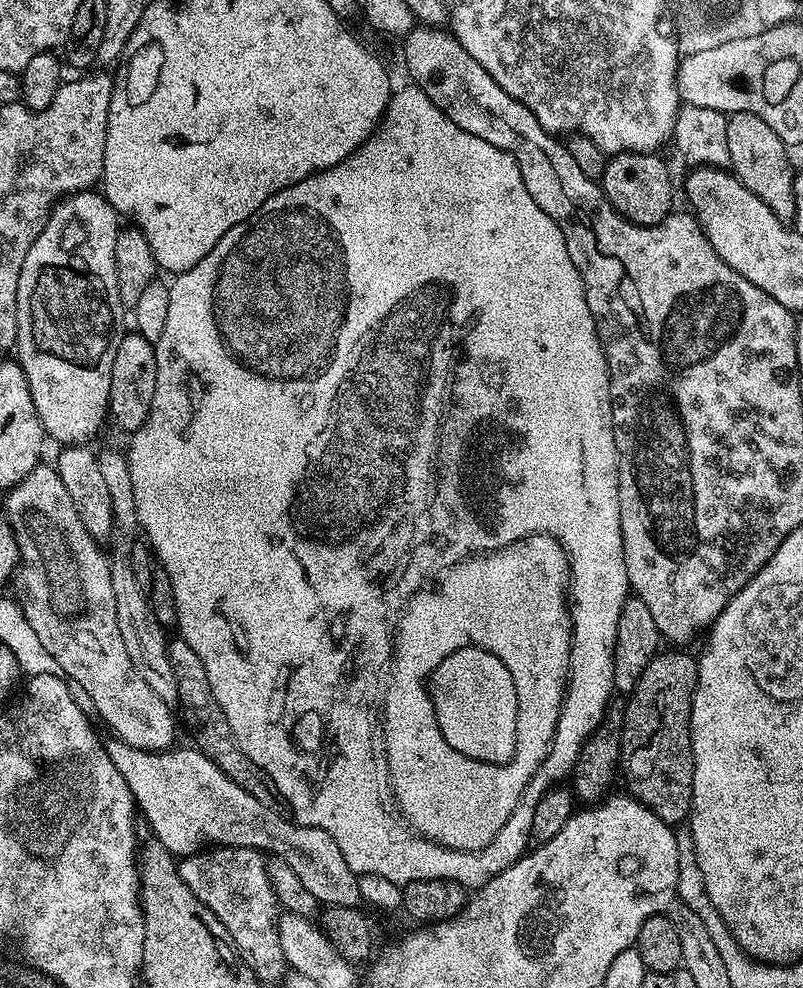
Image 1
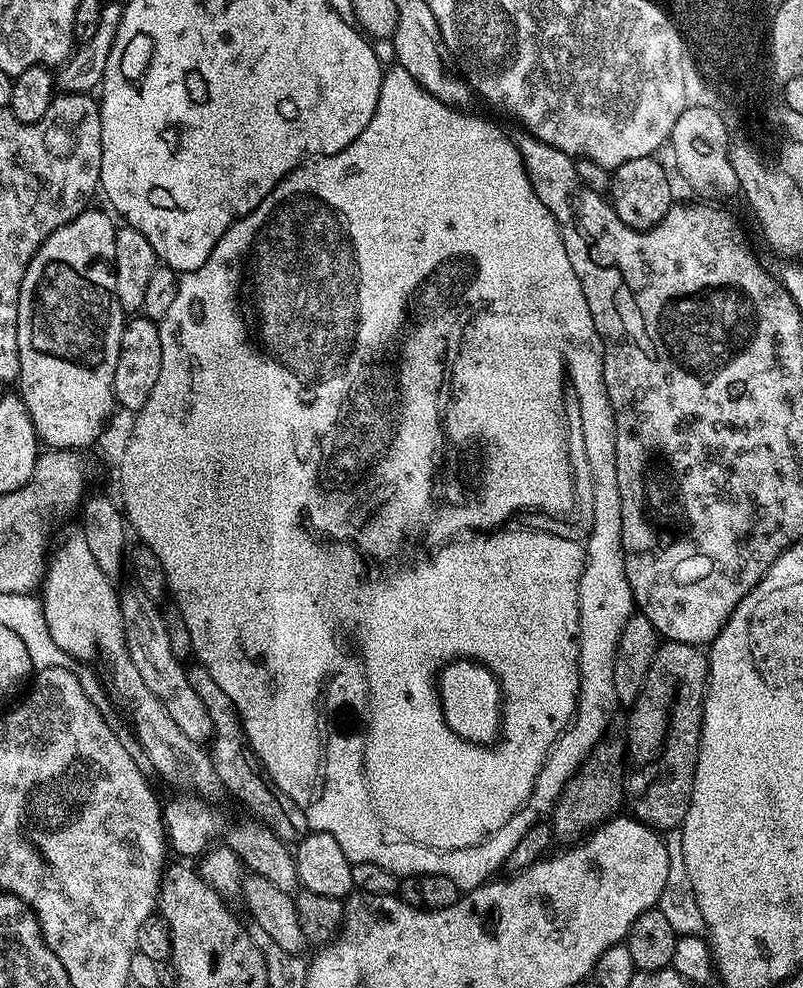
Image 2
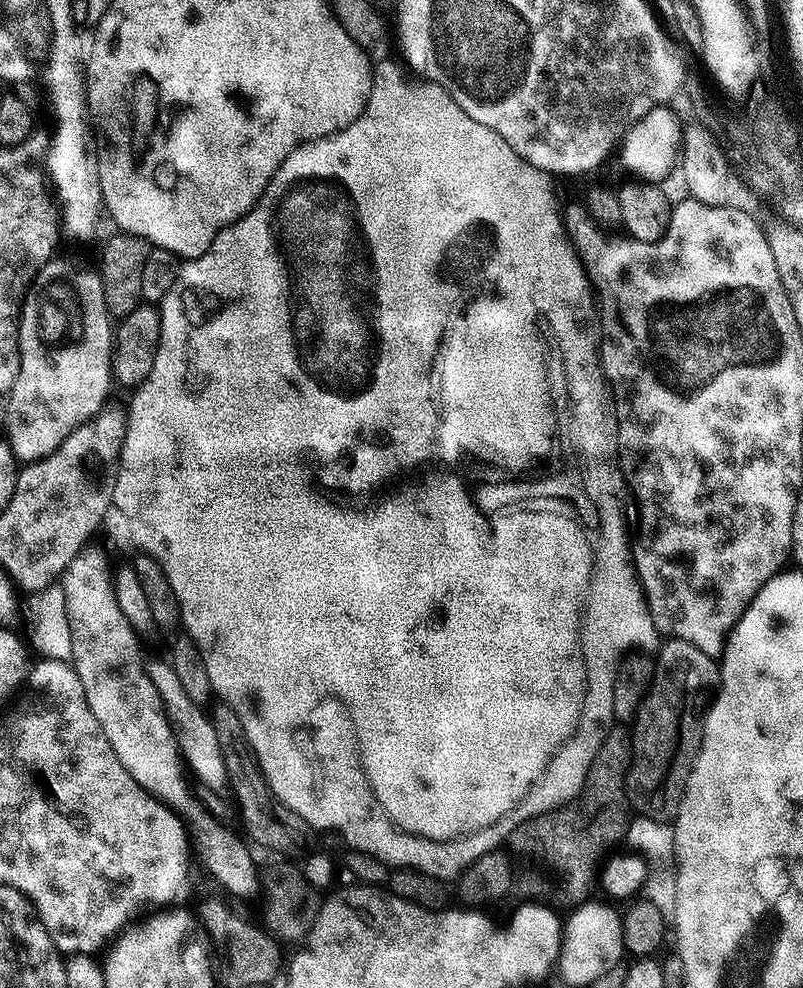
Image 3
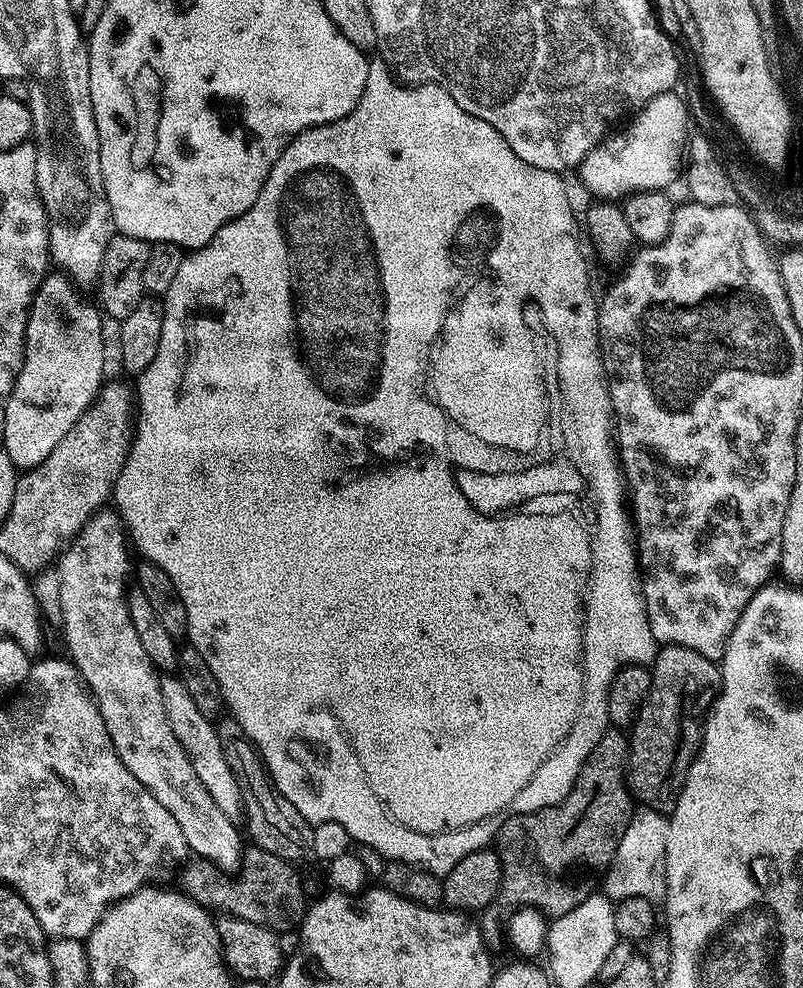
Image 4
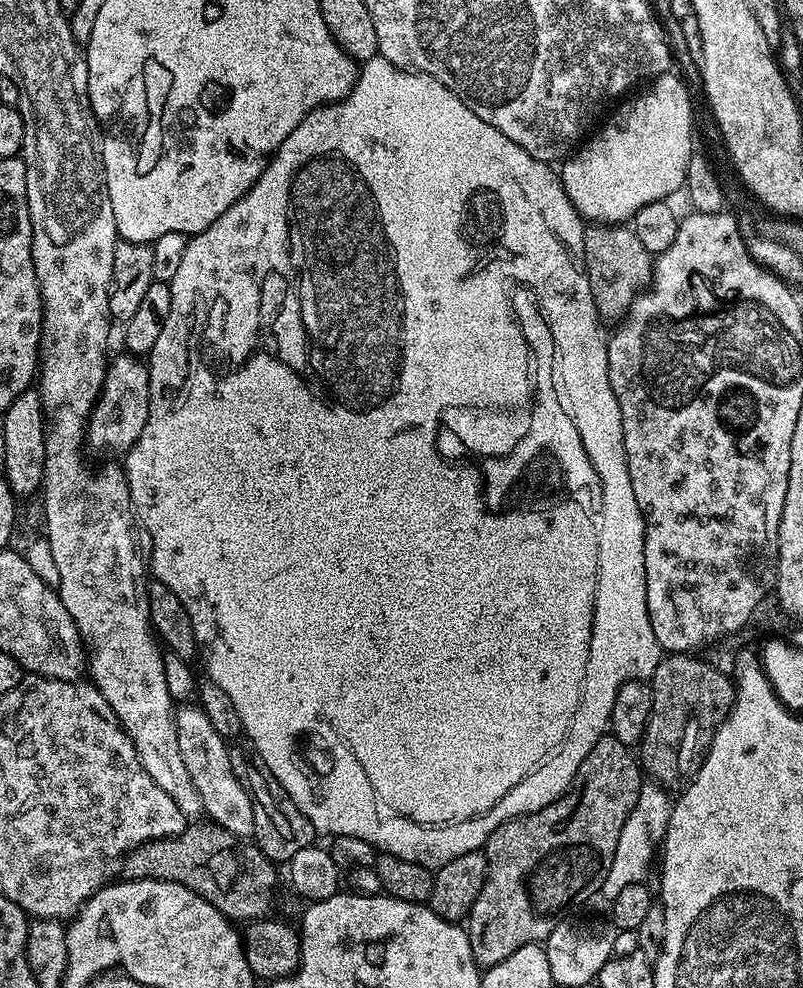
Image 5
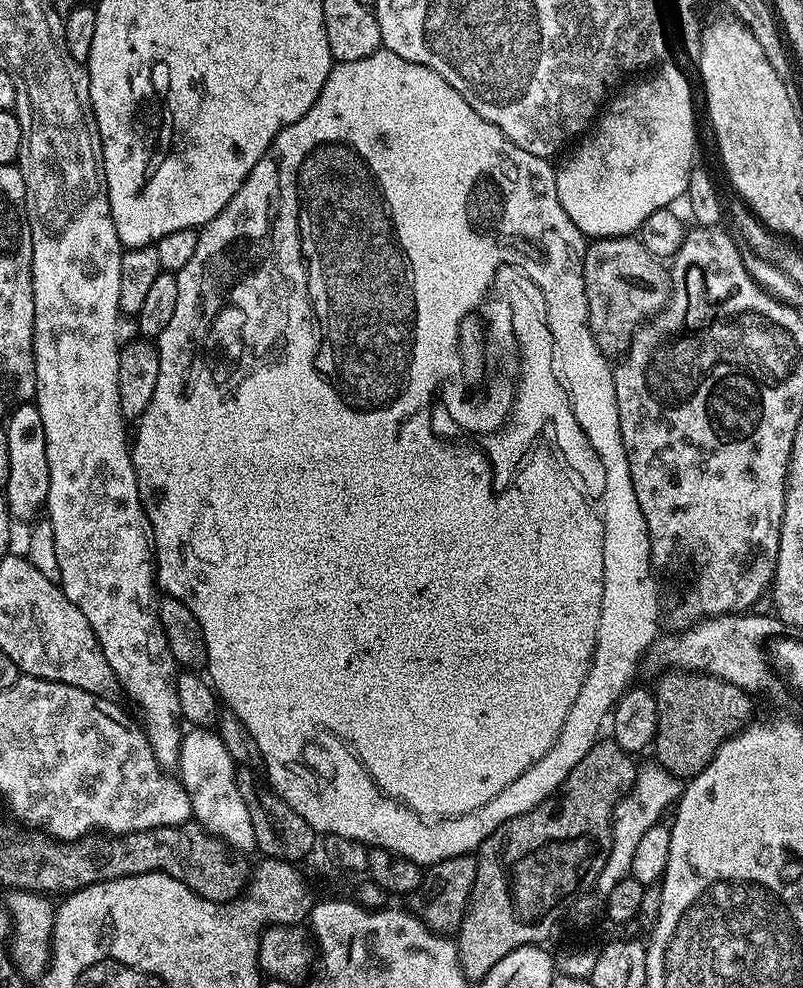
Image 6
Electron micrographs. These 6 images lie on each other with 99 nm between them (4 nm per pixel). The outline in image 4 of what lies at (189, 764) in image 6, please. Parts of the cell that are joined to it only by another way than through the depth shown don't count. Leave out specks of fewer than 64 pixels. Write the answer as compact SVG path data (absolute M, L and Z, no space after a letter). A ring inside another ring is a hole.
M179 678L161 679L160 689L164 709L170 722L170 730L174 730L174 738L178 738L182 750L186 750L194 766L194 774L198 774L202 786L206 786L206 794L214 798L218 810L222 810L222 814L226 814L226 818L233 822L239 821L244 816L244 799L238 782L226 762L226 754L222 754L222 742L217 725L198 711L198 706L194 706L194 698L190 698L186 686Z

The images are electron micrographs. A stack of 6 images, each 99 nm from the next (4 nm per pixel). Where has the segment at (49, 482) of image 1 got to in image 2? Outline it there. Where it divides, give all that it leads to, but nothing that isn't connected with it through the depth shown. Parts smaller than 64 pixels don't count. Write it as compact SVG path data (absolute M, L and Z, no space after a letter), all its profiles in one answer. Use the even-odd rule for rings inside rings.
M73 534L64 544L64 552L68 560L56 555L49 559L42 585L46 626L50 626L54 642L77 658L90 655L92 643L96 643L108 656L108 664L112 667L112 684L117 694L126 703L132 704L131 731L136 734L148 757L151 757L161 781L169 780L176 788L196 788L197 794L212 804L225 799L226 793L212 765L211 755L205 749L203 752L200 749L203 747L197 741L182 734L174 718L166 714L166 706L162 706L162 702L158 702L158 698L146 690L146 682L142 682L138 675L124 641L120 597L117 589L112 589L115 588L113 581L102 574L98 562L94 562L83 536Z

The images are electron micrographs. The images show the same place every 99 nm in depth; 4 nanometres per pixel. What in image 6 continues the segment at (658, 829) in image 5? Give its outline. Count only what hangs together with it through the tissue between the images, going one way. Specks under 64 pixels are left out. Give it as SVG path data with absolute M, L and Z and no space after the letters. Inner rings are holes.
M649 762L641 767L636 773L636 780L629 792L621 796L620 801L612 810L612 845L610 854L606 858L606 866L602 866L600 872L595 873L595 891L603 894L610 891L618 882L622 882L633 871L632 863L636 860L636 851L640 843L648 836L648 831L660 820L664 811L671 809L679 801L682 791L681 777L675 776L661 764Z

